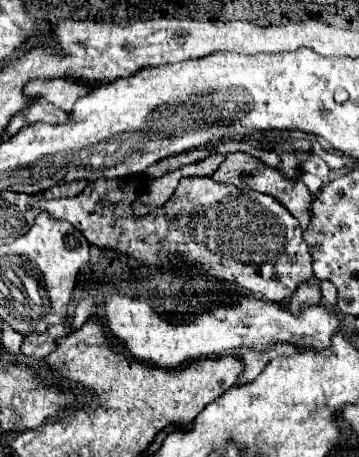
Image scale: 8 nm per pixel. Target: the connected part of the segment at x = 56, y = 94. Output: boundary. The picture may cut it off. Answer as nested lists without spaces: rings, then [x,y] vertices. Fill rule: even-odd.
[[[50,79],[50,81],[30,81],[26,85],[26,95],[30,97],[46,97],[50,103],[70,111],[82,95],[90,91],[88,85],[76,83],[76,81],[66,81],[66,79]]]

